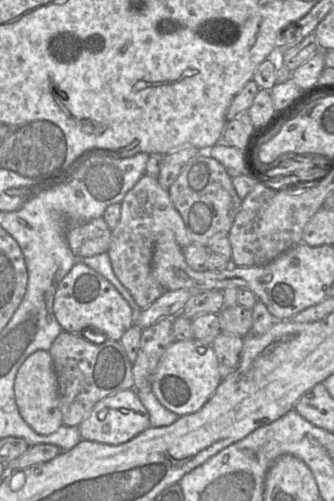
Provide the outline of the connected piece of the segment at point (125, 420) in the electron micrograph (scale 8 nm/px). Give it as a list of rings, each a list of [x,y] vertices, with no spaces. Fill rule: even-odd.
[[[135,389],[122,390],[101,399],[78,426],[83,440],[109,445],[126,443],[149,427],[149,413],[140,401]]]

